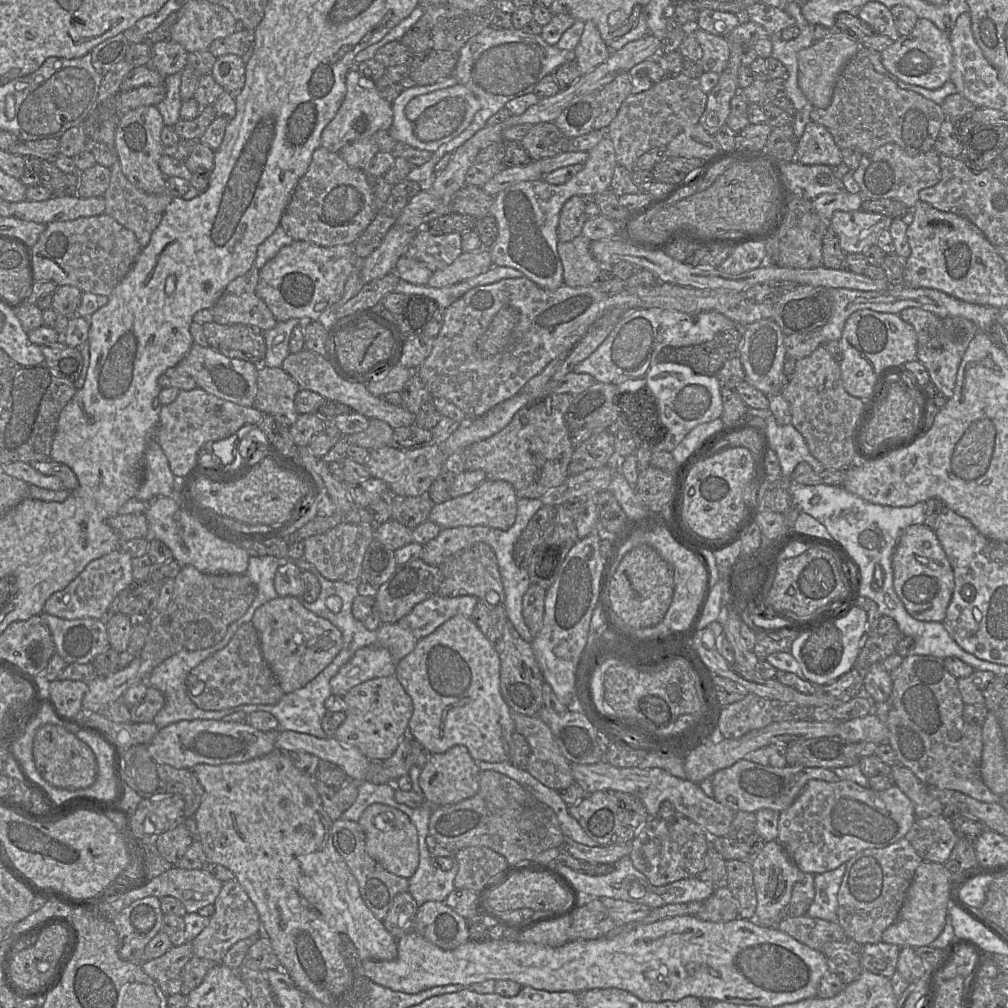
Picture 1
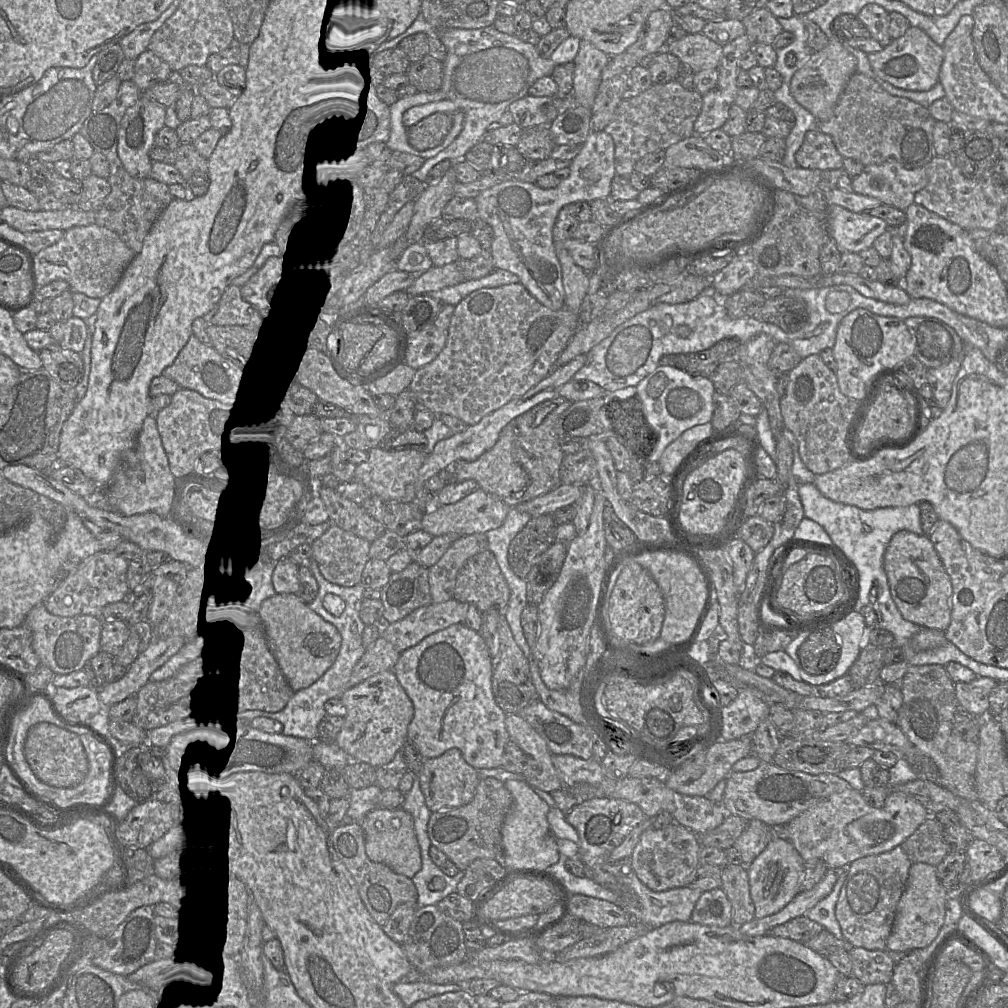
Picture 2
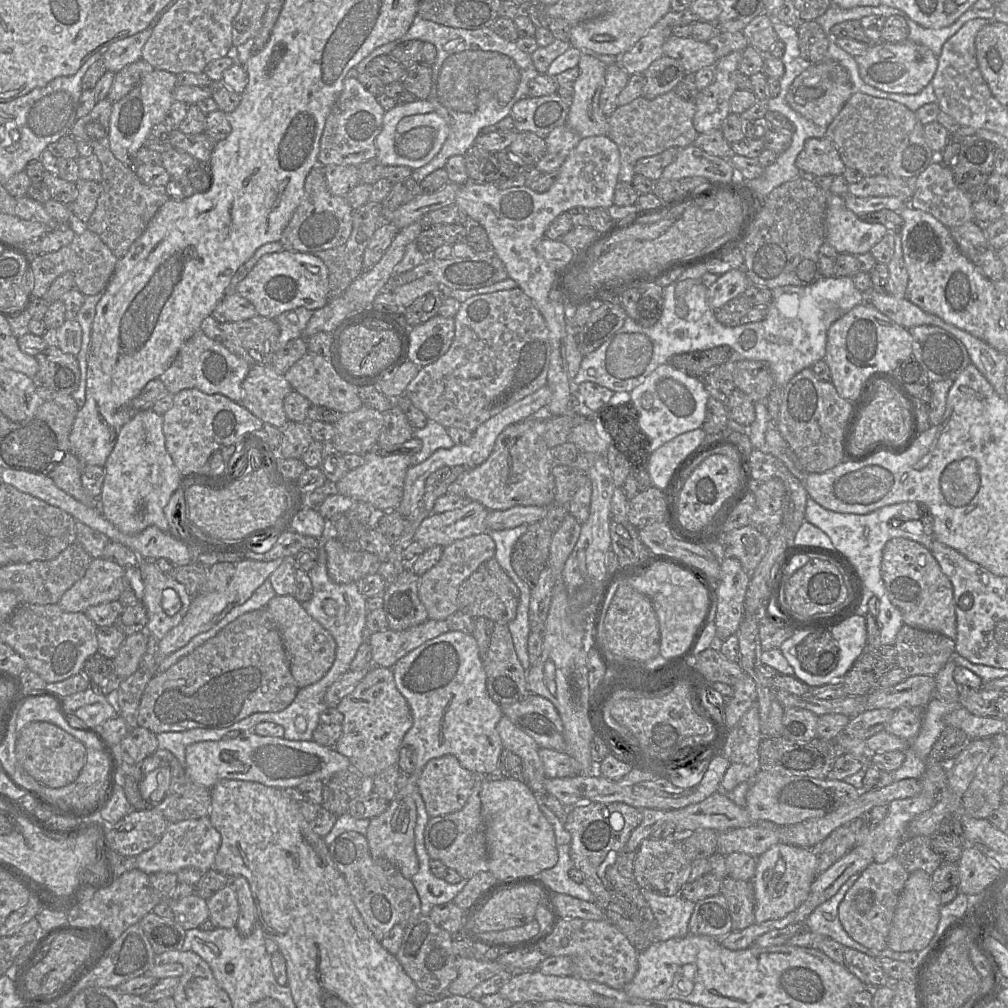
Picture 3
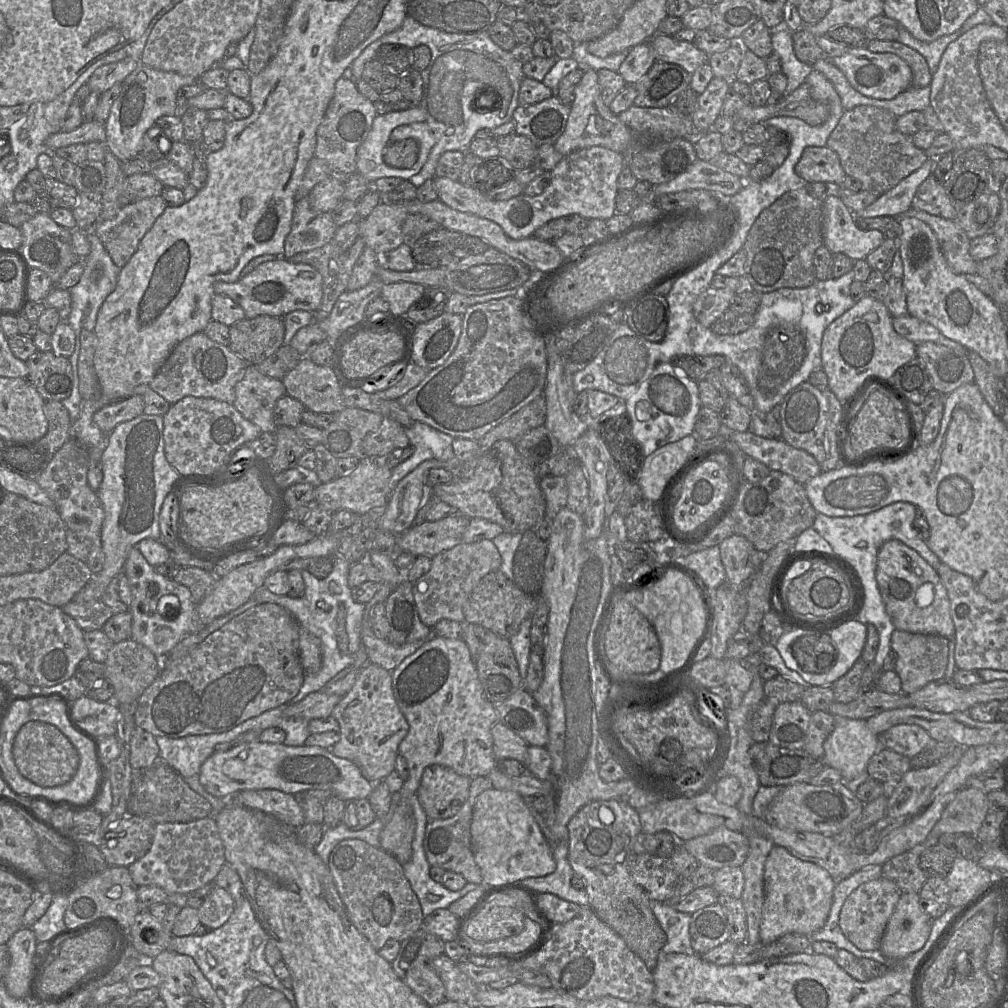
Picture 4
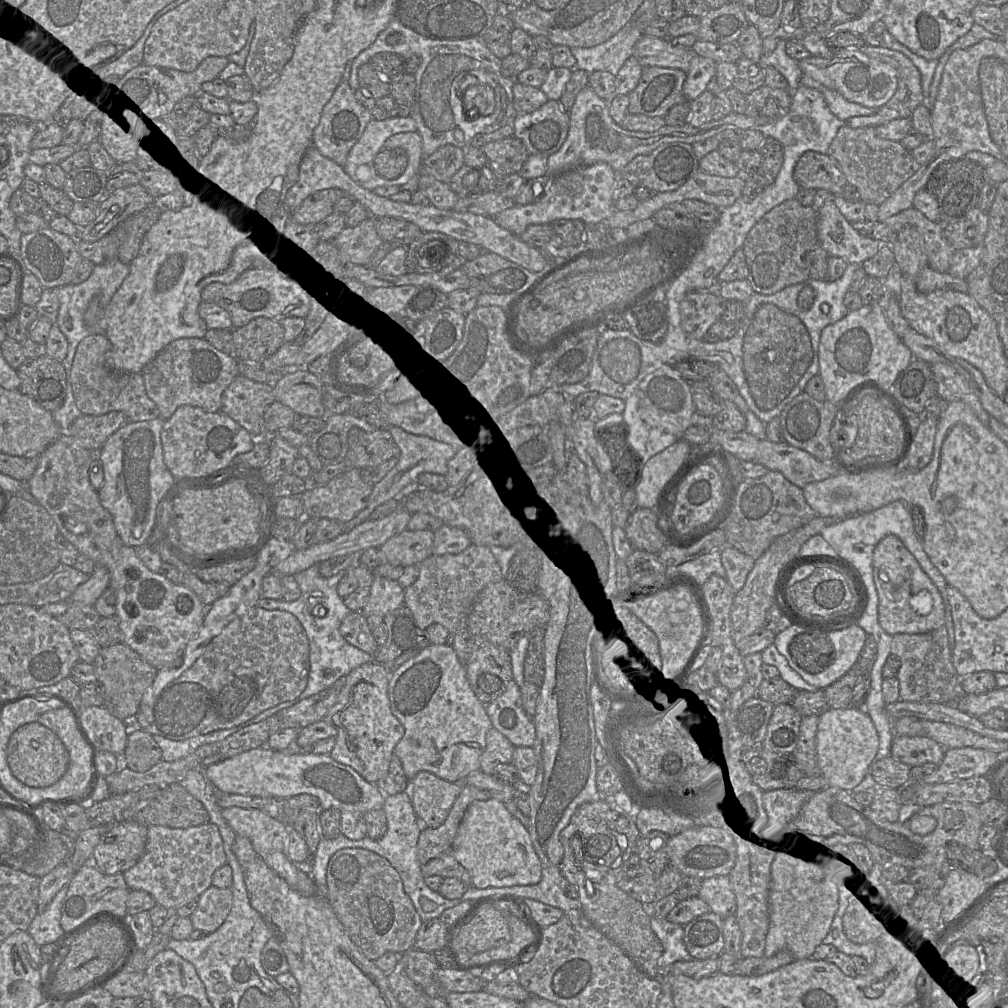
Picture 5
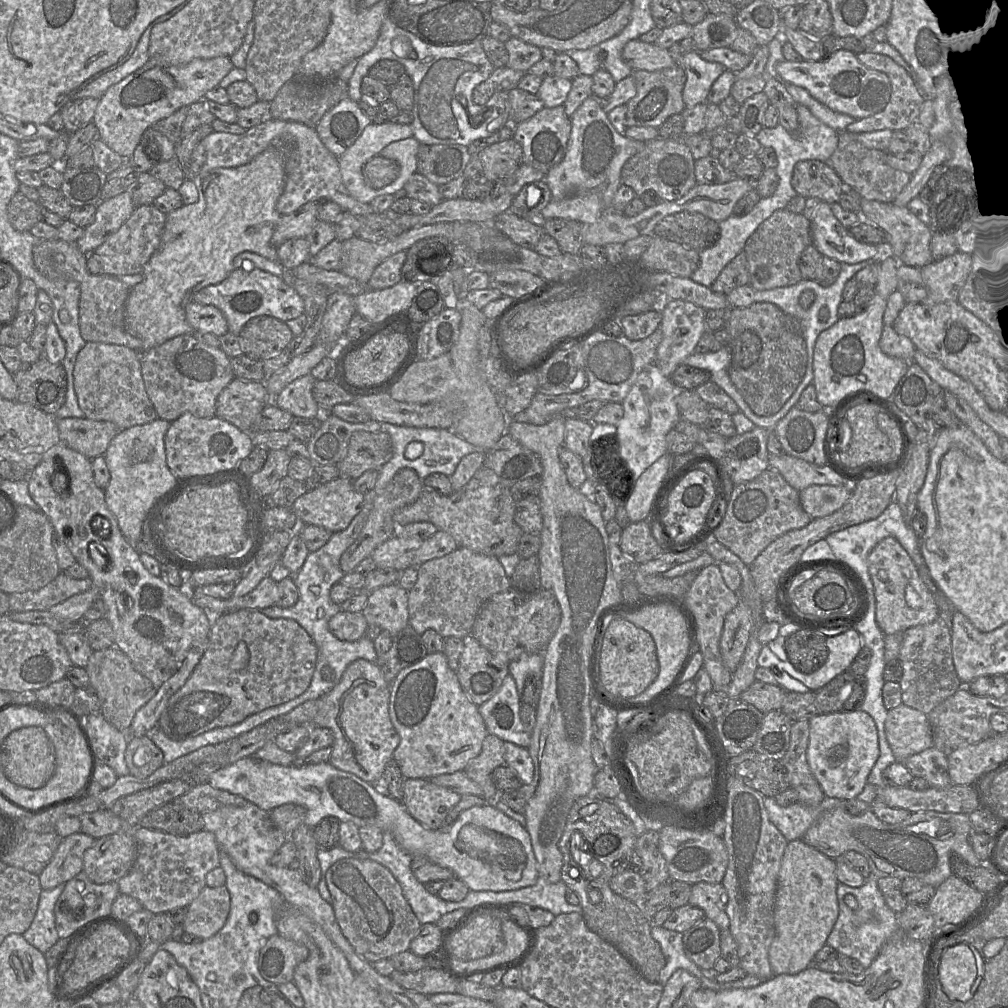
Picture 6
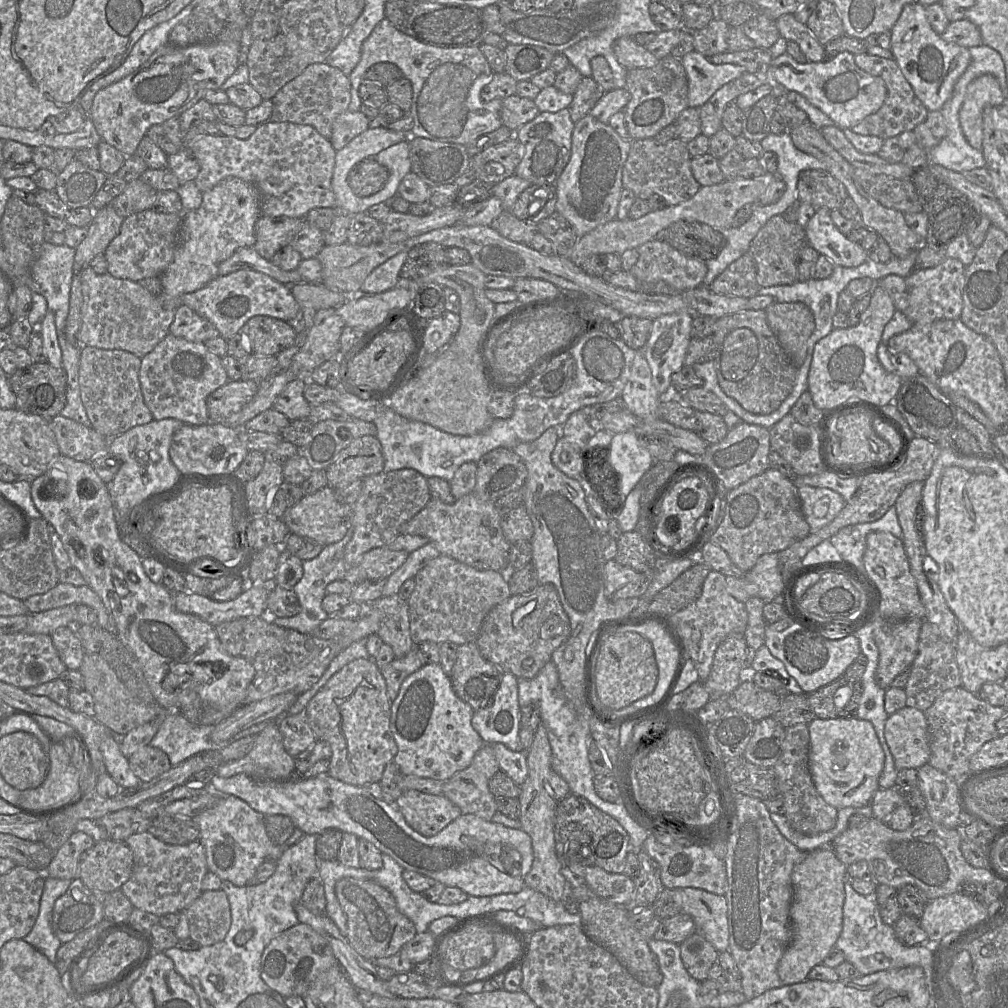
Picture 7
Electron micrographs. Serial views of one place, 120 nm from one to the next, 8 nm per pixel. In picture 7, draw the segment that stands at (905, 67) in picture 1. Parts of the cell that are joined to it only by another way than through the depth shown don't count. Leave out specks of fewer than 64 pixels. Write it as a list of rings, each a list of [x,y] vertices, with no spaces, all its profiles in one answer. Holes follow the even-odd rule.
[[[842,52],[817,63],[799,63],[790,55],[773,58],[769,65],[769,81],[804,96],[825,113],[841,129],[851,129],[867,116],[876,113],[887,97],[885,82],[858,68],[853,54]]]

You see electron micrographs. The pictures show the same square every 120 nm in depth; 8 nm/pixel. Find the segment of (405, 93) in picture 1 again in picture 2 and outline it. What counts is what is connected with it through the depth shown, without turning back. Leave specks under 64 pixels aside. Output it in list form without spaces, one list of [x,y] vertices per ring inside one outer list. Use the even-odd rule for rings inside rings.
[[[438,91],[427,93],[417,92],[414,95],[398,99],[387,110],[389,119],[389,137],[387,146],[392,152],[404,152],[419,156],[419,151],[414,149],[408,142],[407,128],[402,123],[402,116],[411,107],[427,104],[445,99],[445,93]]]

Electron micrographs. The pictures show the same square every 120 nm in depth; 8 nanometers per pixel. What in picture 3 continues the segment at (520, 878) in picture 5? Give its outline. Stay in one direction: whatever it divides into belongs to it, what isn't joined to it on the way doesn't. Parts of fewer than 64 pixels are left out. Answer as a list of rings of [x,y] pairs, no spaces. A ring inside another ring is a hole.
[[[483,776],[480,800],[488,849],[488,871],[494,875],[495,881],[535,876],[557,864],[558,850],[553,828],[523,780],[504,778],[488,781]]]

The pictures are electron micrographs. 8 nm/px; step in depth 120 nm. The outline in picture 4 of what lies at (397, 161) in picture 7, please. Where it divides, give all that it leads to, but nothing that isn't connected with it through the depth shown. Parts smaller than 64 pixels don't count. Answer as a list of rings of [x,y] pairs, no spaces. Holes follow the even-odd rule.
[[[416,122],[408,125],[401,125],[394,128],[390,134],[390,143],[412,138],[419,146],[418,159],[411,168],[398,169],[393,177],[404,180],[416,175],[426,163],[429,153],[435,145],[435,136],[429,125],[423,122]]]

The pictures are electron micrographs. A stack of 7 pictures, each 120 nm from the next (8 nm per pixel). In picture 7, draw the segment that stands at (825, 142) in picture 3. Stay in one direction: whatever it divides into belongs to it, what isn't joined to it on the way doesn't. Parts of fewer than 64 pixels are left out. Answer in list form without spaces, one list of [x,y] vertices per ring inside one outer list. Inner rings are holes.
[[[825,169],[802,171],[798,178],[797,189],[801,203],[808,203],[816,210],[840,209],[848,197],[844,185]]]

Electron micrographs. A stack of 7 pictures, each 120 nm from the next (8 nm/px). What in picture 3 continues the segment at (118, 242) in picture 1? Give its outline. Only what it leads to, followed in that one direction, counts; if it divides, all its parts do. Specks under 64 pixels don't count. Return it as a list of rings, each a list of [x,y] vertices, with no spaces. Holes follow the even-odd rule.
[[[86,226],[77,227],[77,232],[69,245],[57,251],[43,253],[33,256],[33,298],[43,298],[51,283],[60,275],[71,272],[74,276],[74,287],[84,296],[96,295],[103,292],[107,287],[118,258],[112,253],[109,247],[94,232]]]

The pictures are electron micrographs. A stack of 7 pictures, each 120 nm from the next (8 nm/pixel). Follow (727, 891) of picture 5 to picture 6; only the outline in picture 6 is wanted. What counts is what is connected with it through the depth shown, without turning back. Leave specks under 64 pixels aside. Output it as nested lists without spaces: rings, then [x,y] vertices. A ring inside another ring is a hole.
[[[722,883],[693,884],[688,904],[701,908],[705,917],[712,920],[721,931],[729,929],[730,920],[726,913],[728,894]]]

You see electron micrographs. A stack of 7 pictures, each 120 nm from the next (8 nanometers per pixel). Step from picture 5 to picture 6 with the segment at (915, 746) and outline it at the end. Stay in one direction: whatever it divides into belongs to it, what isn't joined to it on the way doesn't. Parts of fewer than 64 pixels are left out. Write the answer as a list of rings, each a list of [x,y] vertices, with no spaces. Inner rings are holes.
[[[935,747],[914,754],[902,763],[914,777],[924,778],[930,787],[943,789],[954,785],[949,776],[947,754]]]

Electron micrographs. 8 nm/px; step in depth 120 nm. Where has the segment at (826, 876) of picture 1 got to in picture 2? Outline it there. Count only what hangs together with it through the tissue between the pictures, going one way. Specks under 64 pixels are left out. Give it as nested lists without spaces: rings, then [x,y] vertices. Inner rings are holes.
[[[845,868],[843,873],[839,876],[829,895],[820,900],[813,908],[807,910],[803,915],[821,924],[825,930],[833,934],[839,940],[844,940],[844,936],[835,916],[835,907],[846,875],[847,868]]]

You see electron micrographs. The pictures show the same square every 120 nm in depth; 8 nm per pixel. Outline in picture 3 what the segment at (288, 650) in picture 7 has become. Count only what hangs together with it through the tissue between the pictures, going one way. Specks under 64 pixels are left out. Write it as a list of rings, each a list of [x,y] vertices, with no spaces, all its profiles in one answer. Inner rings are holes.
[[[265,608],[247,612],[214,637],[181,658],[146,686],[138,709],[138,725],[155,734],[194,728],[227,728],[258,712],[280,712],[296,697],[299,688],[291,674],[280,633]]]

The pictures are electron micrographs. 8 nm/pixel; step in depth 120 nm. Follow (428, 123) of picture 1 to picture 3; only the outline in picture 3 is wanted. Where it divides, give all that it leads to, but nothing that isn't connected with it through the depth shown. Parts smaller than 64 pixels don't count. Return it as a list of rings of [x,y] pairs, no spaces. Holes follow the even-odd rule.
[[[428,126],[413,128],[403,135],[396,133],[396,152],[402,157],[418,160],[432,148],[435,130]]]

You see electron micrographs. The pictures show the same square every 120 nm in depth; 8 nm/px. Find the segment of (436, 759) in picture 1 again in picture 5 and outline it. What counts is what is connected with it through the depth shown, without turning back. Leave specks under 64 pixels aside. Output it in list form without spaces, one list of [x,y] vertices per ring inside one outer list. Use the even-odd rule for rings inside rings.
[[[427,771],[418,772],[409,782],[409,793],[423,827],[441,826],[461,790],[461,783],[448,782]]]

